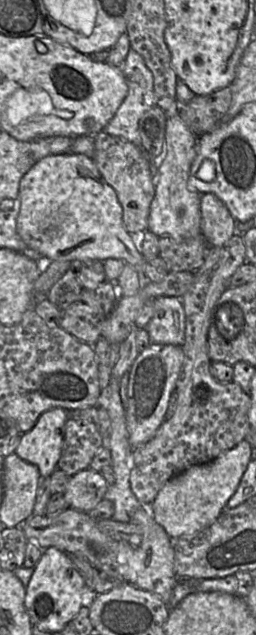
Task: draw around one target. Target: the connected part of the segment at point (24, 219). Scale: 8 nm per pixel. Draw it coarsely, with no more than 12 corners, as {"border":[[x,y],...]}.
{"border":[[92,158],[21,179],[16,230],[49,261],[119,259],[148,283]]}

